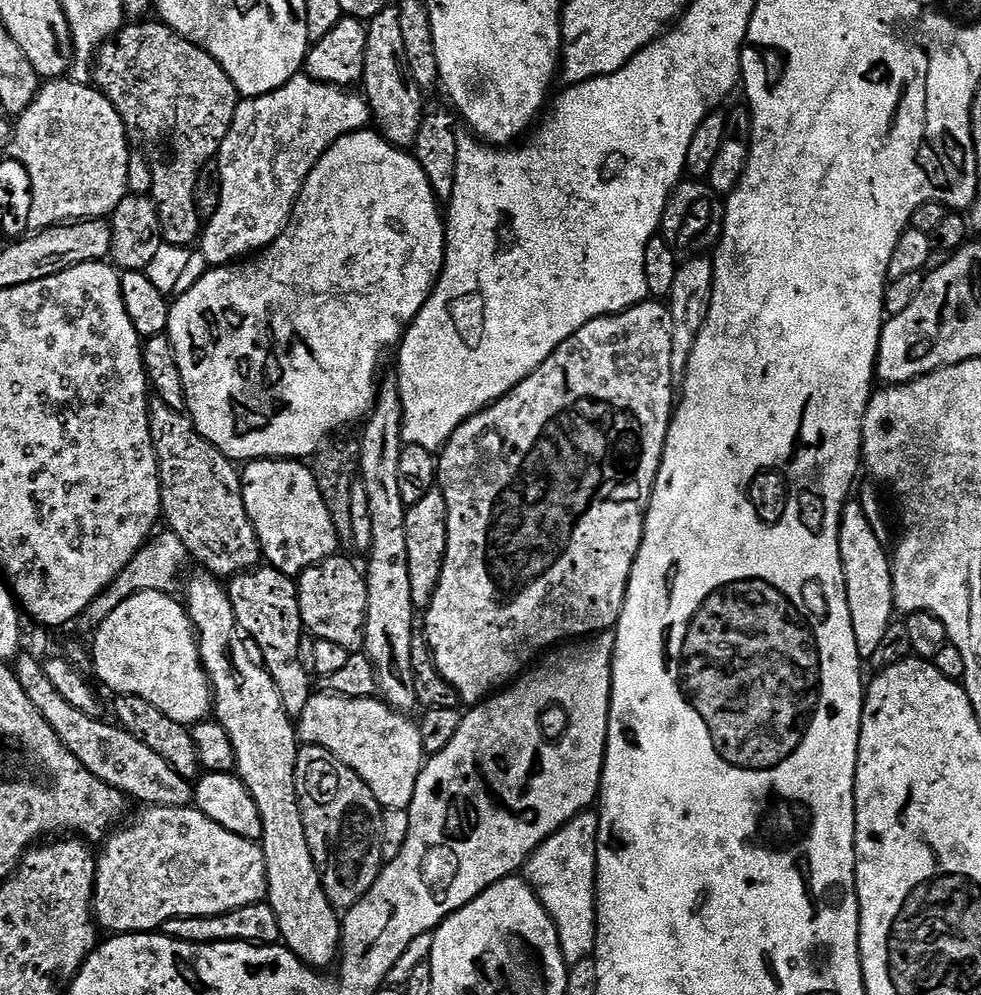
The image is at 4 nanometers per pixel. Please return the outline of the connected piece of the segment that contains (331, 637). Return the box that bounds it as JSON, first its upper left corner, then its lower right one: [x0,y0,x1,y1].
[300,555,368,650]

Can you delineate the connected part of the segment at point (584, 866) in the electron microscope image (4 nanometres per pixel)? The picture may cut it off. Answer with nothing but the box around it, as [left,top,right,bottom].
[522,811,600,966]

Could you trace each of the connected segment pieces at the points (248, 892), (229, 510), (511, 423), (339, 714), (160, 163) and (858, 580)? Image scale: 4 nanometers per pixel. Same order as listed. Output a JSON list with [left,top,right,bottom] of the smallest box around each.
[[94,806,268,934],[148,401,261,578],[422,298,674,706],[298,691,426,810],[94,22,238,248],[838,503,896,657]]

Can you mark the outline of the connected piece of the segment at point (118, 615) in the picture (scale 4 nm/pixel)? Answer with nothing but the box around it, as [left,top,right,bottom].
[90,592,210,726]

